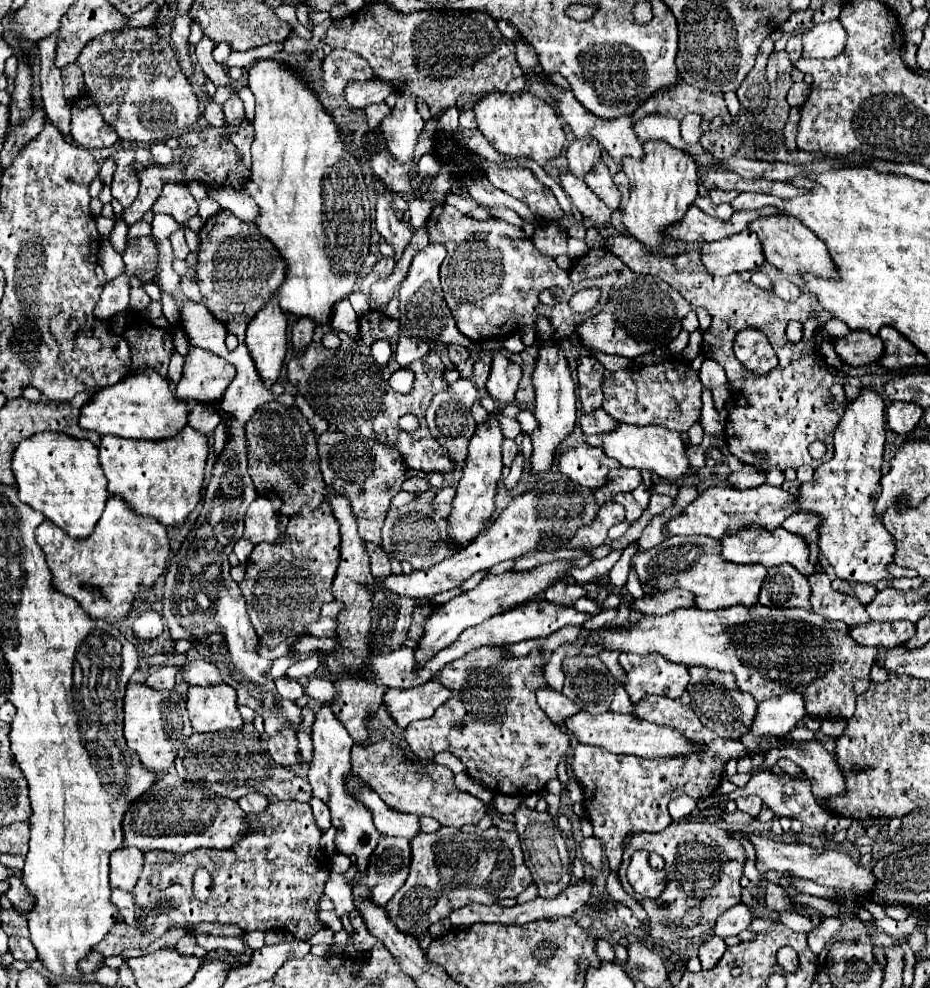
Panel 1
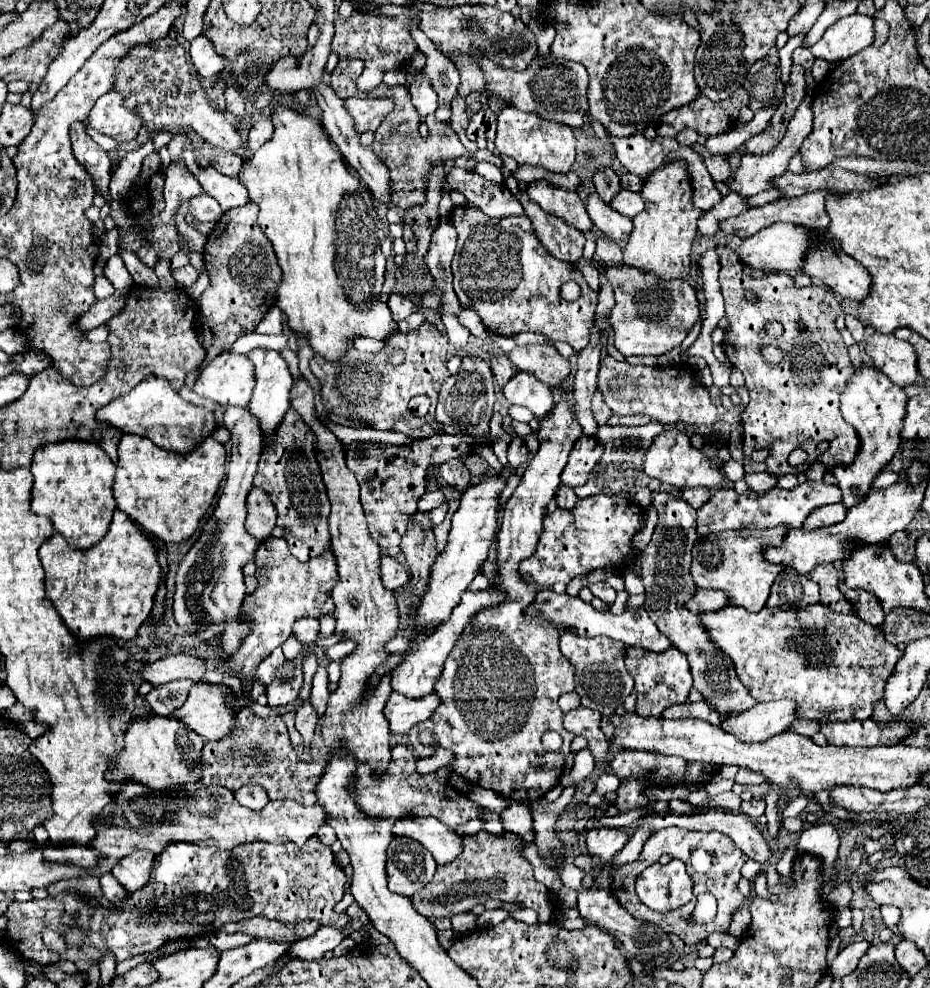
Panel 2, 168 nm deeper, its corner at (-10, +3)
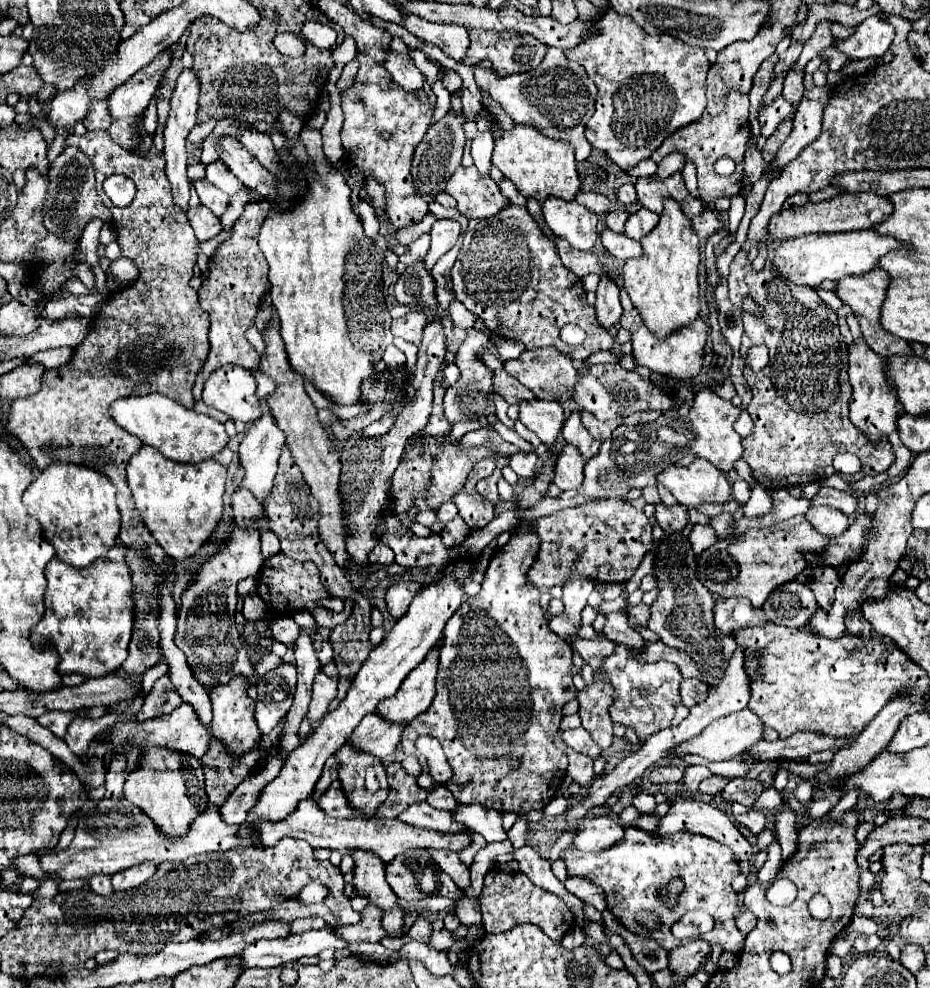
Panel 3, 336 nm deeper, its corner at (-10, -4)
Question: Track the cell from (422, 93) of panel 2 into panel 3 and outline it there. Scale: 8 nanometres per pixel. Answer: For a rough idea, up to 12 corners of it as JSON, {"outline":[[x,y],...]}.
{"outline":[[386,51],[384,67],[402,89],[424,87],[408,53]]}

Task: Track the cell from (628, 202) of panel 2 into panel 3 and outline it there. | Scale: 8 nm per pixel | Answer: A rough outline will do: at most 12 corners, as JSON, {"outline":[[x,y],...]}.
{"outline":[[648,209],[632,213],[626,235],[640,241],[658,223],[660,215]]}

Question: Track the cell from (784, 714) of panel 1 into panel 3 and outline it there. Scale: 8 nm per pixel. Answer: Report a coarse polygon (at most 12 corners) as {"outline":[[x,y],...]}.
{"outline":[[750,709],[710,723],[670,757],[734,759],[762,741]]}

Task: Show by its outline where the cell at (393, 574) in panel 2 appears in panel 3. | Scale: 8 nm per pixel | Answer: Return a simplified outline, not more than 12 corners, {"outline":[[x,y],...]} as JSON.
{"outline":[[396,581],[384,597],[390,617],[400,619],[422,583]]}

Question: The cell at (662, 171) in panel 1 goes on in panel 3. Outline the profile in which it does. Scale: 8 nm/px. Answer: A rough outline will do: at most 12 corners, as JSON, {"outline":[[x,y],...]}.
{"outline":[[674,199],[624,263],[660,339],[700,313],[700,241]]}

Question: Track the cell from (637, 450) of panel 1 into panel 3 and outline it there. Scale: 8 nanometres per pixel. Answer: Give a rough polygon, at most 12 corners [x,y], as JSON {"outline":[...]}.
{"outline":[[706,459],[670,465],[658,481],[686,507],[722,505],[726,475]]}

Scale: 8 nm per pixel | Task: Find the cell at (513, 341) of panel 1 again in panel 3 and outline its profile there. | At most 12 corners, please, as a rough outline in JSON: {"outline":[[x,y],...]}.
{"outline":[[504,339],[498,345],[500,359],[518,357],[526,345],[522,341]]}

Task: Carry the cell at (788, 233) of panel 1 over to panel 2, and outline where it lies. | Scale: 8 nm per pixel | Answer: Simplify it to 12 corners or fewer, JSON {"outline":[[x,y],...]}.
{"outline":[[810,248],[802,272],[844,298],[862,300],[868,270],[834,248]]}

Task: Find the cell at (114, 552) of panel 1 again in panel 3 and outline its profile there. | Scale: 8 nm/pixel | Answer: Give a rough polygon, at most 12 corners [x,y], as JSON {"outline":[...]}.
{"outline":[[118,541],[84,569],[46,565],[30,641],[60,675],[104,677],[128,655],[132,575]]}

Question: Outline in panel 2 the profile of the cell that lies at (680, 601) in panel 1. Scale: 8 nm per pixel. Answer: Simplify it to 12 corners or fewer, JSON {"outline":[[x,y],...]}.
{"outline":[[702,590],[686,602],[690,612],[720,610],[728,604],[722,590]]}

